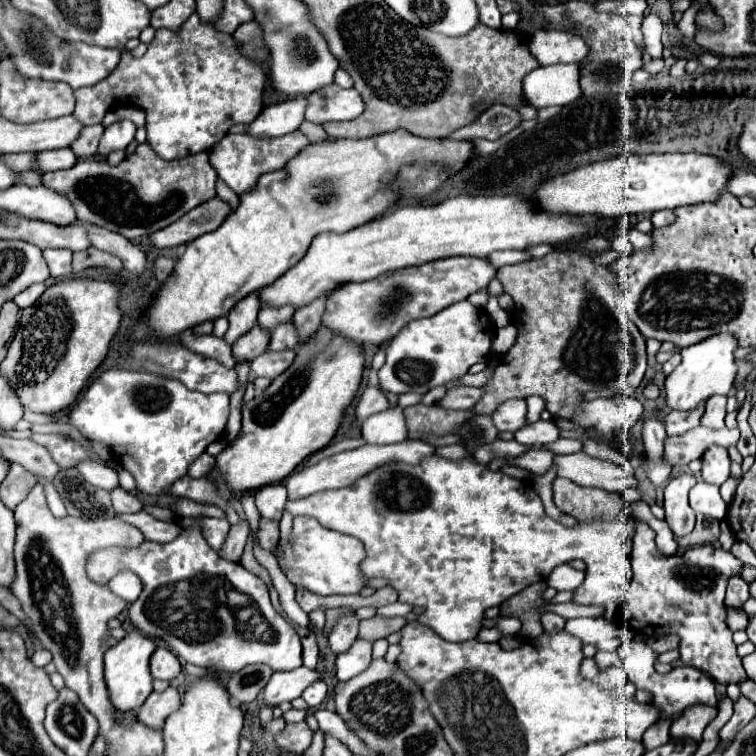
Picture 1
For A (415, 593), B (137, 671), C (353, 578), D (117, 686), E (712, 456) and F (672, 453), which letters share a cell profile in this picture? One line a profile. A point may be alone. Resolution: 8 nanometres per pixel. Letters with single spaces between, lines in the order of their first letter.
A
B D
C
E
F

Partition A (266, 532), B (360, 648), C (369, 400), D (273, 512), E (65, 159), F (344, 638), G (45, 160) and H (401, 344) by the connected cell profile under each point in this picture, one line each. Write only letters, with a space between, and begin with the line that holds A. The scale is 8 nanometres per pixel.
A
B
C
D
E G
F
H

